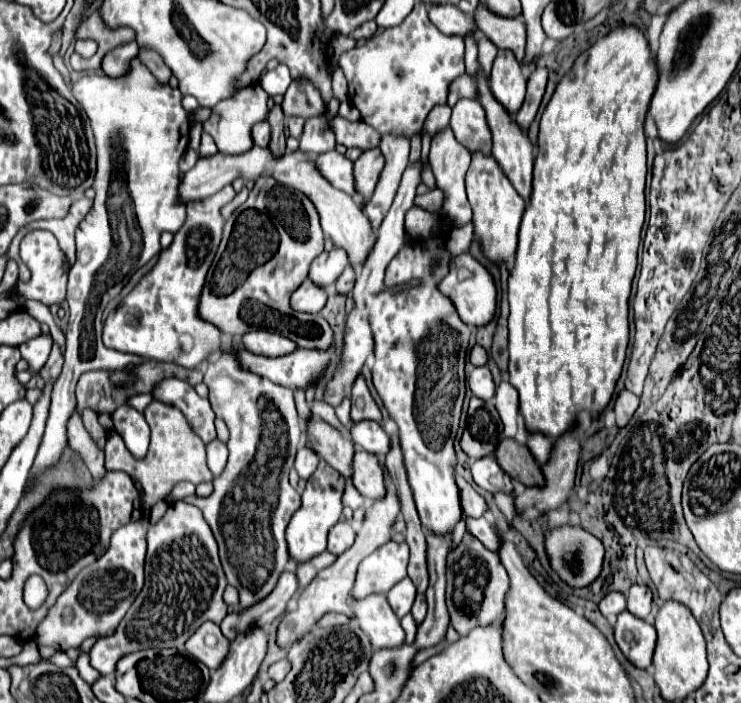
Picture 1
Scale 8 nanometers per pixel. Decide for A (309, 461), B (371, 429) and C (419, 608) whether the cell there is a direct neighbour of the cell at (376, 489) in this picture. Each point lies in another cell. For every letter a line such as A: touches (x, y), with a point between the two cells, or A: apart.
A: apart
B: touches (367, 451)
C: apart

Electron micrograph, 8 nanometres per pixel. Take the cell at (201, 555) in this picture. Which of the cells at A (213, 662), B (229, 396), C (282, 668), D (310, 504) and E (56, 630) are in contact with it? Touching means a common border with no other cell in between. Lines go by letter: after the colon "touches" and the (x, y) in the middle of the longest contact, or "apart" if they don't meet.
A: touches (199, 627)
B: touches (211, 533)
C: apart
D: apart
E: touches (139, 590)

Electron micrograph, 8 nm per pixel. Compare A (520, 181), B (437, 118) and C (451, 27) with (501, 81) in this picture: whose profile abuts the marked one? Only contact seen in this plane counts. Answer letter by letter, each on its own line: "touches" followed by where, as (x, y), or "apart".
A: touches (496, 99)
B: apart
C: apart

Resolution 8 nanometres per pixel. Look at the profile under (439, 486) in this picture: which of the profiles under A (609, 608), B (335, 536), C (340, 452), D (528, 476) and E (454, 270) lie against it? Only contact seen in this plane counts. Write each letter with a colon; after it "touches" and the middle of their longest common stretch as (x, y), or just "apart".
A: apart
B: apart
C: apart
D: apart
E: touches (448, 297)

